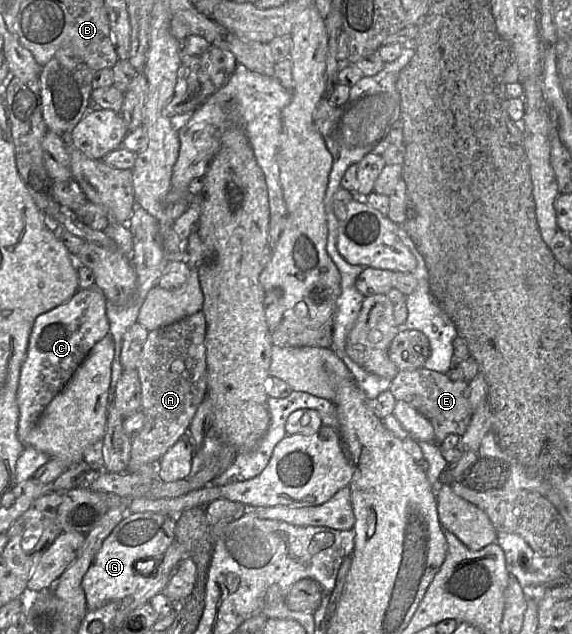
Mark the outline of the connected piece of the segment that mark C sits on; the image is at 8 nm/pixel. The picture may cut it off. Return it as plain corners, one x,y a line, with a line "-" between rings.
99,288
79,289
70,300
35,319
29,336
26,357
21,365
16,393
19,408
17,437
25,446
27,446
27,436
43,410
63,389
93,346
109,333
106,303
107,298

